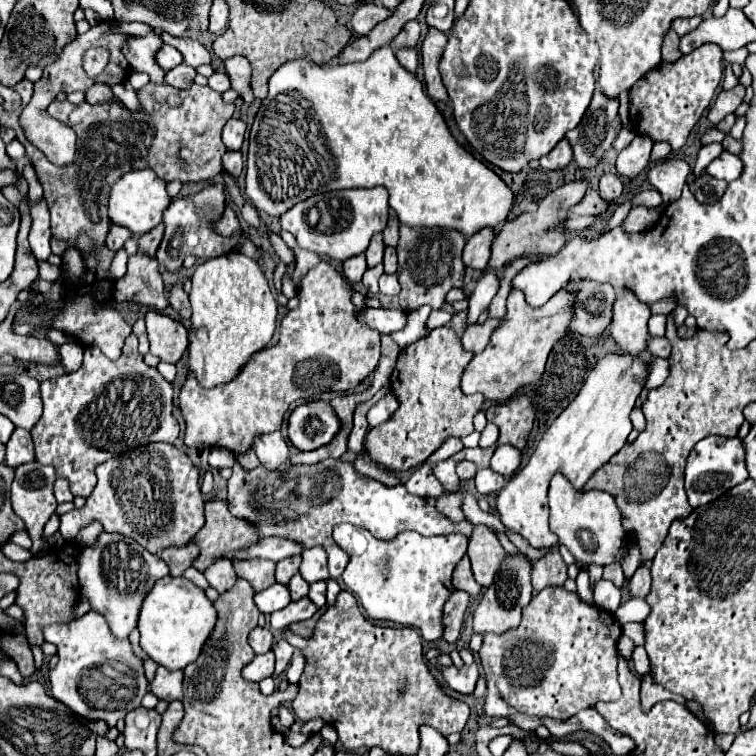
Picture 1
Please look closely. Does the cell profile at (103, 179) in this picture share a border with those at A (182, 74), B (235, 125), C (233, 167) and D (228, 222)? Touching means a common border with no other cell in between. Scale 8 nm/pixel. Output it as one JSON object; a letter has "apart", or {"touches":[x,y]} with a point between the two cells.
{"A":{"touches":[177,88]},"B":{"touches":[221,132]},"C":{"touches":[221,160]},"D":"apart"}

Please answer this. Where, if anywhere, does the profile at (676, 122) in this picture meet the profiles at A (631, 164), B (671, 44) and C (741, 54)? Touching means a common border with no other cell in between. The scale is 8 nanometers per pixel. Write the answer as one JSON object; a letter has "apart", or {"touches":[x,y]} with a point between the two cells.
{"A":{"touches":[648,135]},"B":{"touches":[672,61]},"C":{"touches":[722,56]}}

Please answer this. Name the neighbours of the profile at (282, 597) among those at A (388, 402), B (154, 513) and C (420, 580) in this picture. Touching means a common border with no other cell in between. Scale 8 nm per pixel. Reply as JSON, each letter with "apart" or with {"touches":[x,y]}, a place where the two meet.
{"A":"apart","B":"apart","C":"apart"}

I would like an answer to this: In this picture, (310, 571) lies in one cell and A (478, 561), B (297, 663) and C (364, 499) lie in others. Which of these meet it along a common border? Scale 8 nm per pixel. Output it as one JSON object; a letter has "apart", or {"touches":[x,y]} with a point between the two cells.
{"A":"apart","B":"apart","C":{"touches":[326,554]}}

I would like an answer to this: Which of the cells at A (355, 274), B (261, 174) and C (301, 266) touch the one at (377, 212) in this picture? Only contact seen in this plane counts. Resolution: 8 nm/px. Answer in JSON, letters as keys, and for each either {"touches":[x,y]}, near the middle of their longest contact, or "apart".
{"A":{"touches":[353,256]},"B":{"touches":[342,189]},"C":{"touches":[300,245]}}

